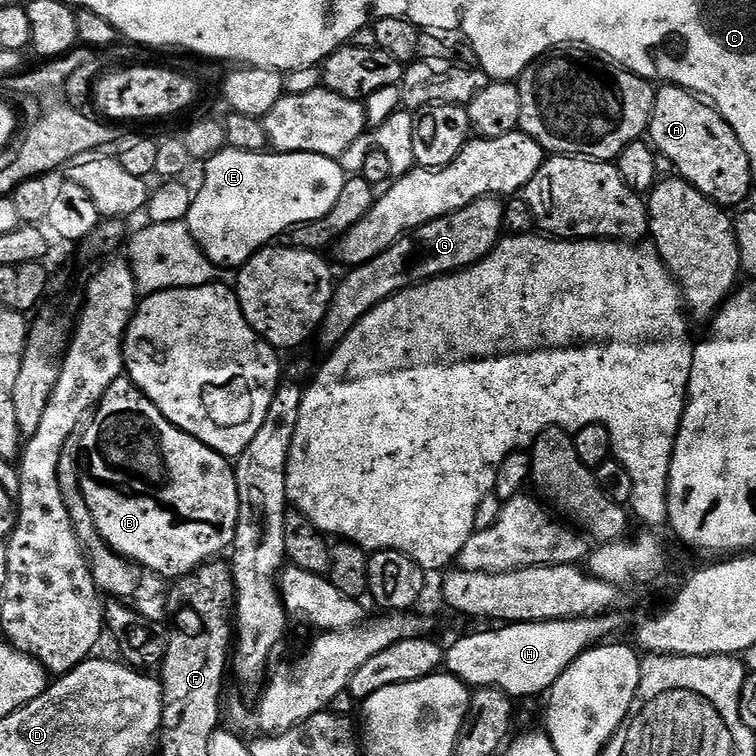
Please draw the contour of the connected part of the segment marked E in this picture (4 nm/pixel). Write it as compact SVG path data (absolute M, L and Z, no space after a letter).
M226 146L203 165L204 181L200 189L195 189L186 221L190 234L194 234L198 246L210 262L222 268L239 270L255 252L279 241L294 226L314 222L314 218L322 218L322 214L333 208L334 202L338 202L338 194L342 194L346 179L340 163L339 159L313 152L243 152Z

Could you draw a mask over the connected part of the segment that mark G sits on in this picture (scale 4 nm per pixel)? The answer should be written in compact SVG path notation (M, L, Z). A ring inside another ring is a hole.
M484 196L470 202L470 206L462 210L426 222L405 236L398 237L389 248L382 250L382 254L370 258L370 262L349 267L345 271L348 273L345 274L344 281L335 285L332 303L319 326L321 346L325 350L336 348L371 308L390 299L403 288L415 288L438 276L447 276L449 272L461 272L489 256L502 239L503 209L503 199Z

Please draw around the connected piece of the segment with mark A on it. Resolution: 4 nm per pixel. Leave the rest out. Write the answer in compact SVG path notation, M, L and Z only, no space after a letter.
M676 84L656 88L654 110L647 135L657 153L670 158L675 175L692 184L706 198L721 206L740 204L752 188L754 170L734 130L707 100Z

